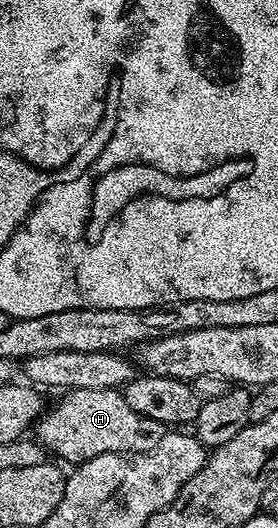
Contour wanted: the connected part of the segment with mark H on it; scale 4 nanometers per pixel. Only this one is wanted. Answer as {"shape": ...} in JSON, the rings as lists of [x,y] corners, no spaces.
{"shape":[[[118,389],[71,390],[62,396],[64,398],[52,410],[50,407],[38,419],[37,431],[39,430],[39,434],[37,434],[37,438],[50,453],[52,450],[56,454],[56,456],[54,455],[56,459],[64,458],[64,460],[59,459],[64,463],[87,462],[93,456],[102,454],[143,454],[149,448],[153,448],[153,444],[157,444],[163,439],[165,427],[157,420],[149,420],[144,414],[133,412],[133,408],[129,408],[129,404],[123,399],[122,393]]]}

